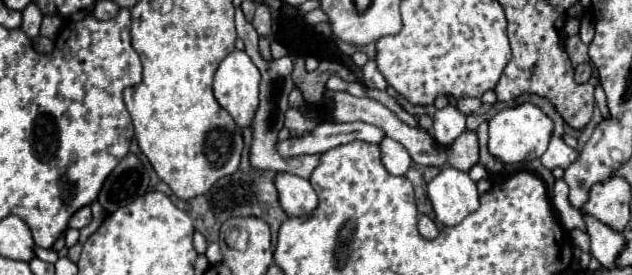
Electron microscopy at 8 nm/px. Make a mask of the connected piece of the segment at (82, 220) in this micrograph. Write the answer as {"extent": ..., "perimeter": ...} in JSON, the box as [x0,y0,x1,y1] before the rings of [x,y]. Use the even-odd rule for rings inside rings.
{"extent":[70,207,92,229],"perimeter":[[[82,207],[78,213],[74,213],[74,217],[70,219],[70,227],[72,229],[82,229],[82,227],[86,227],[88,223],[92,221],[92,213],[90,213],[90,207]]]}

